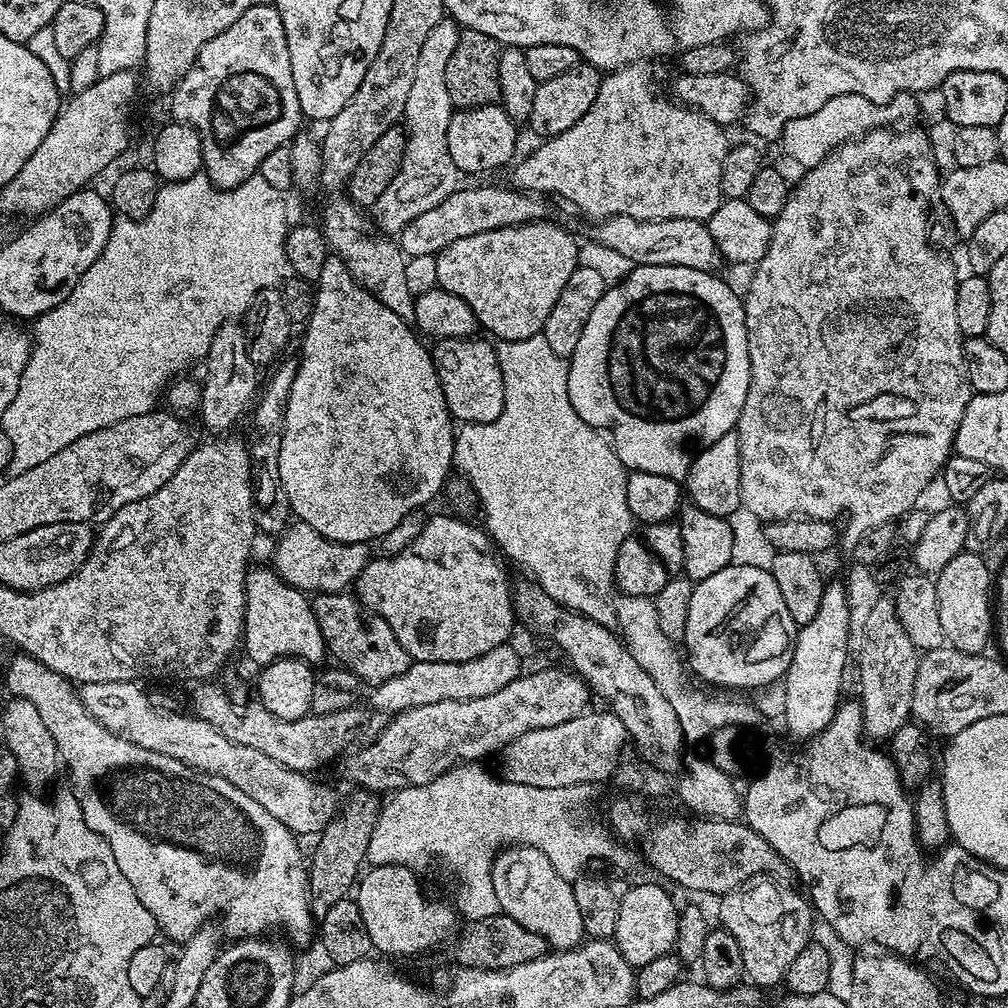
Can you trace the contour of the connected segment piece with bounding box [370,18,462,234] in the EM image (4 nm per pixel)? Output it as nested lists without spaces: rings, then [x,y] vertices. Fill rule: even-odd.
[[[445,18],[434,26],[434,30],[430,30],[426,42],[422,42],[414,82],[410,85],[410,98],[406,98],[406,110],[402,117],[402,127],[408,137],[404,157],[400,169],[394,174],[394,182],[382,190],[382,198],[378,198],[370,212],[371,219],[380,223],[381,233],[400,233],[410,226],[410,222],[414,222],[414,218],[418,218],[418,214],[426,214],[426,210],[438,206],[438,202],[456,191],[461,183],[462,173],[454,166],[454,158],[450,158],[450,146],[446,146],[446,130],[454,109],[444,77],[446,62],[450,62],[450,54],[454,54],[454,46],[458,46],[461,31],[455,20]]]

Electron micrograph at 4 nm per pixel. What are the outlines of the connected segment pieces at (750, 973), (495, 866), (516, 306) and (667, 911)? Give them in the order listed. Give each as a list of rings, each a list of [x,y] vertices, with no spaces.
[[[757,878],[724,893],[719,904],[719,923],[738,941],[747,979],[761,990],[769,990],[776,983],[779,985],[786,970],[790,970],[790,962],[794,962],[813,939],[814,909],[811,903],[779,879]]]
[[[528,844],[505,847],[492,861],[492,881],[503,915],[514,918],[514,922],[526,926],[526,930],[534,930],[534,934],[547,940],[549,949],[580,947],[585,935],[582,914],[578,910],[578,901],[574,899],[573,881],[562,878],[562,874],[550,866],[550,858],[546,858],[542,850]]]
[[[533,220],[531,224],[470,234],[470,238],[458,238],[435,255],[439,287],[458,294],[474,310],[479,327],[493,332],[488,334],[497,341],[541,335],[562,286],[579,265],[578,240],[552,223]]]
[[[632,884],[622,898],[622,907],[618,909],[618,926],[614,943],[633,969],[654,962],[654,958],[669,955],[676,947],[678,934],[678,904],[660,884]]]

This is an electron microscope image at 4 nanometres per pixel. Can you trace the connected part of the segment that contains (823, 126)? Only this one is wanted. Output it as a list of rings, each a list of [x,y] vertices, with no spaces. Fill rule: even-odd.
[[[842,94],[838,98],[830,98],[822,110],[814,110],[814,114],[806,114],[806,118],[794,118],[786,122],[782,145],[788,151],[792,160],[801,164],[801,169],[807,170],[818,166],[835,148],[847,144],[850,140],[858,140],[875,128],[895,125],[904,115],[912,116],[916,112],[917,97],[905,95],[902,102],[891,104],[875,104],[870,98],[862,98],[862,94]],[[904,103],[904,104],[900,104]]]

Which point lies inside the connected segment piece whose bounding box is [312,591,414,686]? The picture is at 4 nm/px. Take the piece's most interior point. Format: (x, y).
(362, 640)

